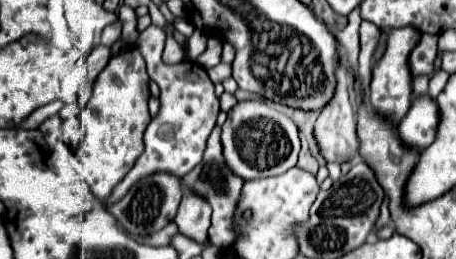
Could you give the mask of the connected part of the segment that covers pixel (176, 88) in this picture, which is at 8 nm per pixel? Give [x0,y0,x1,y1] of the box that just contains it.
[104,25,220,203]

